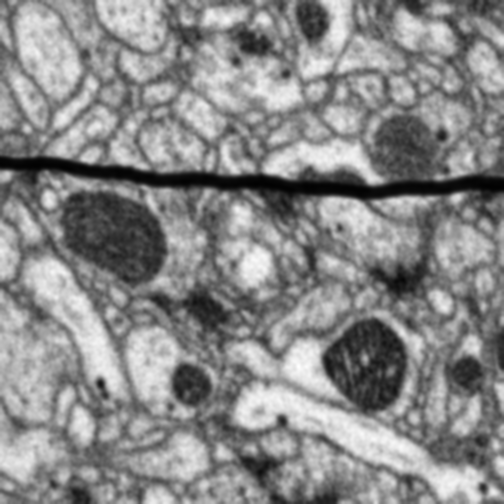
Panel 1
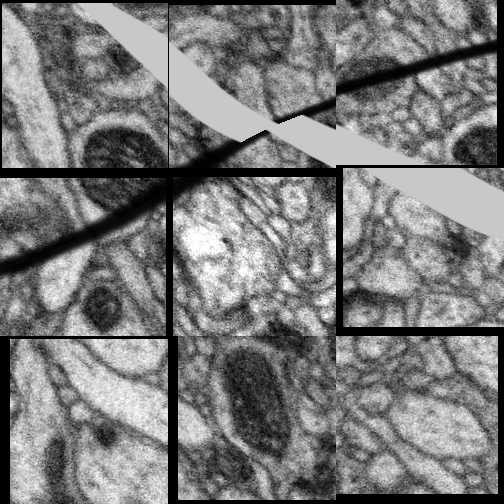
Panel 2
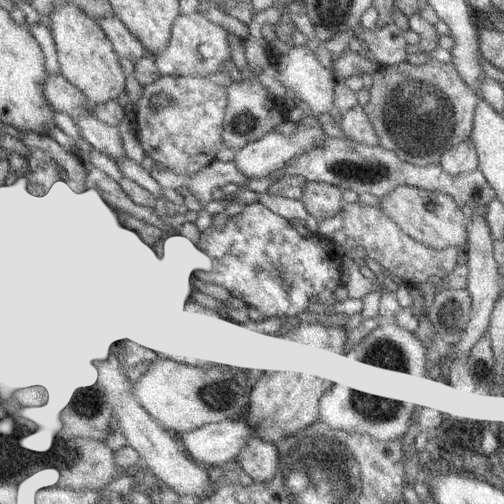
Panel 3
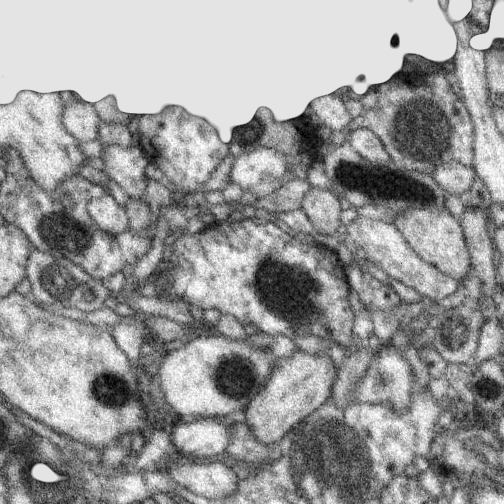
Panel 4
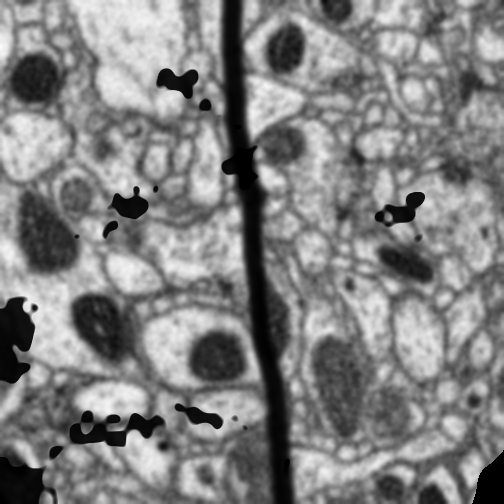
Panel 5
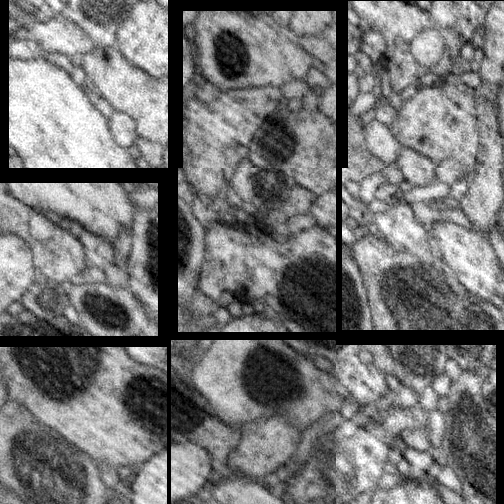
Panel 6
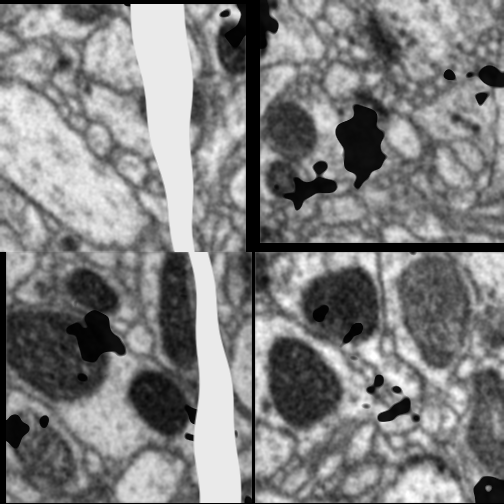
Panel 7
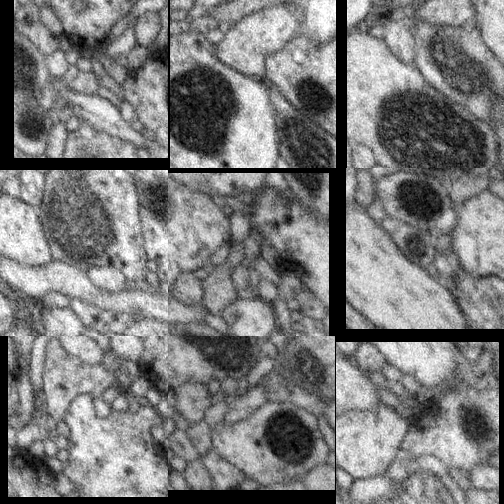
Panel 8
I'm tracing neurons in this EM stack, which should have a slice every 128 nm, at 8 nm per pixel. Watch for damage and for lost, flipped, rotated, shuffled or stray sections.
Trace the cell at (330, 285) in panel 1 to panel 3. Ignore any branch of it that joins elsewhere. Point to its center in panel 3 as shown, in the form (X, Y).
(286, 398)

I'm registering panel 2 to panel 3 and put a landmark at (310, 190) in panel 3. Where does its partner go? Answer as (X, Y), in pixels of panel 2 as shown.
(297, 211)

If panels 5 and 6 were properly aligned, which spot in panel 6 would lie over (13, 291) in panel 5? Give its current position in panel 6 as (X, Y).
(45, 409)

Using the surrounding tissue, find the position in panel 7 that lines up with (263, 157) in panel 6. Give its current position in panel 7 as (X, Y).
(270, 135)

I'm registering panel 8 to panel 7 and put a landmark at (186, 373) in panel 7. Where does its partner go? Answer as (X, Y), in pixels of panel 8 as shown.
(303, 128)

